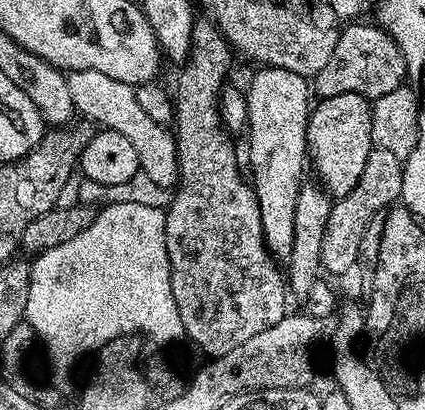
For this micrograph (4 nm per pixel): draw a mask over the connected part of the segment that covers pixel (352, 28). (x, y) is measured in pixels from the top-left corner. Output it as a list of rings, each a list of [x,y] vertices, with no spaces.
[[[350,22],[345,25],[346,29],[338,32],[338,41],[332,50],[332,58],[328,58],[328,63],[320,74],[312,77],[312,88],[321,98],[332,98],[336,94],[360,94],[371,102],[378,100],[384,94],[389,94],[391,90],[403,87],[407,83],[408,73],[404,54],[400,54],[400,46],[396,46],[394,39],[387,34],[377,23],[362,24],[363,22]]]

